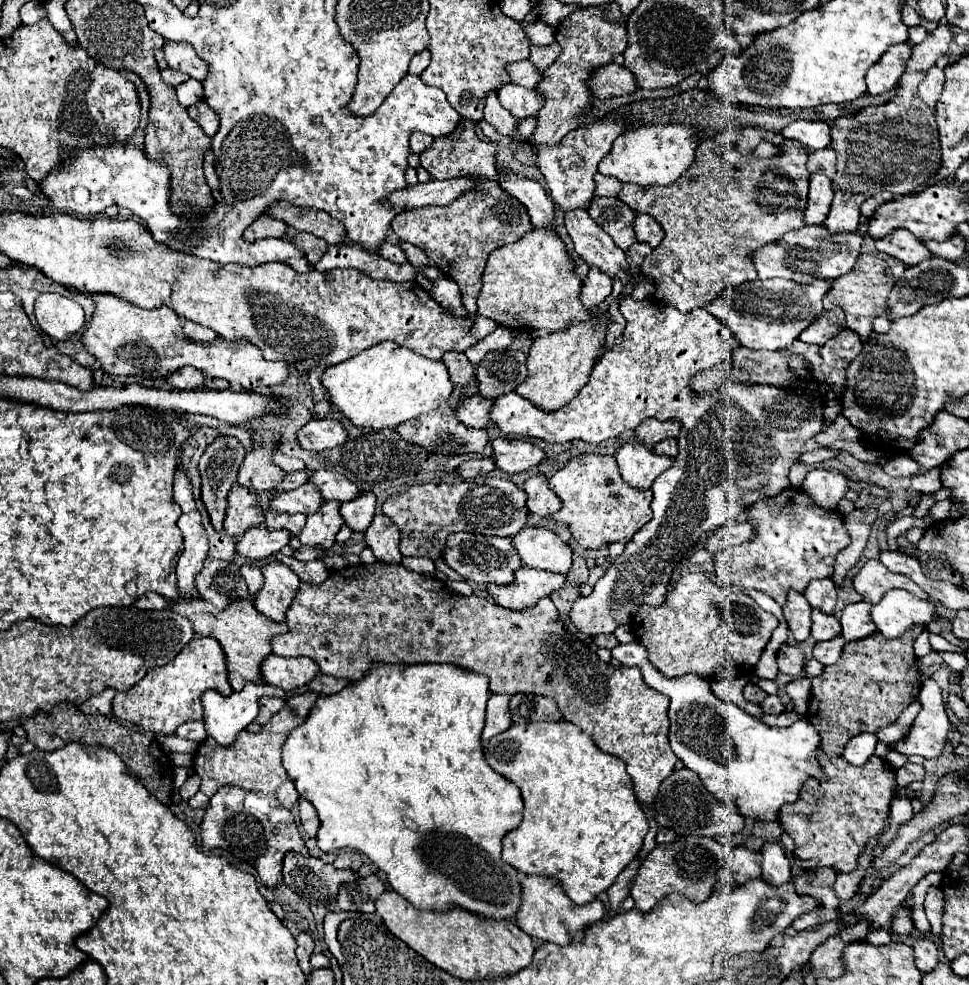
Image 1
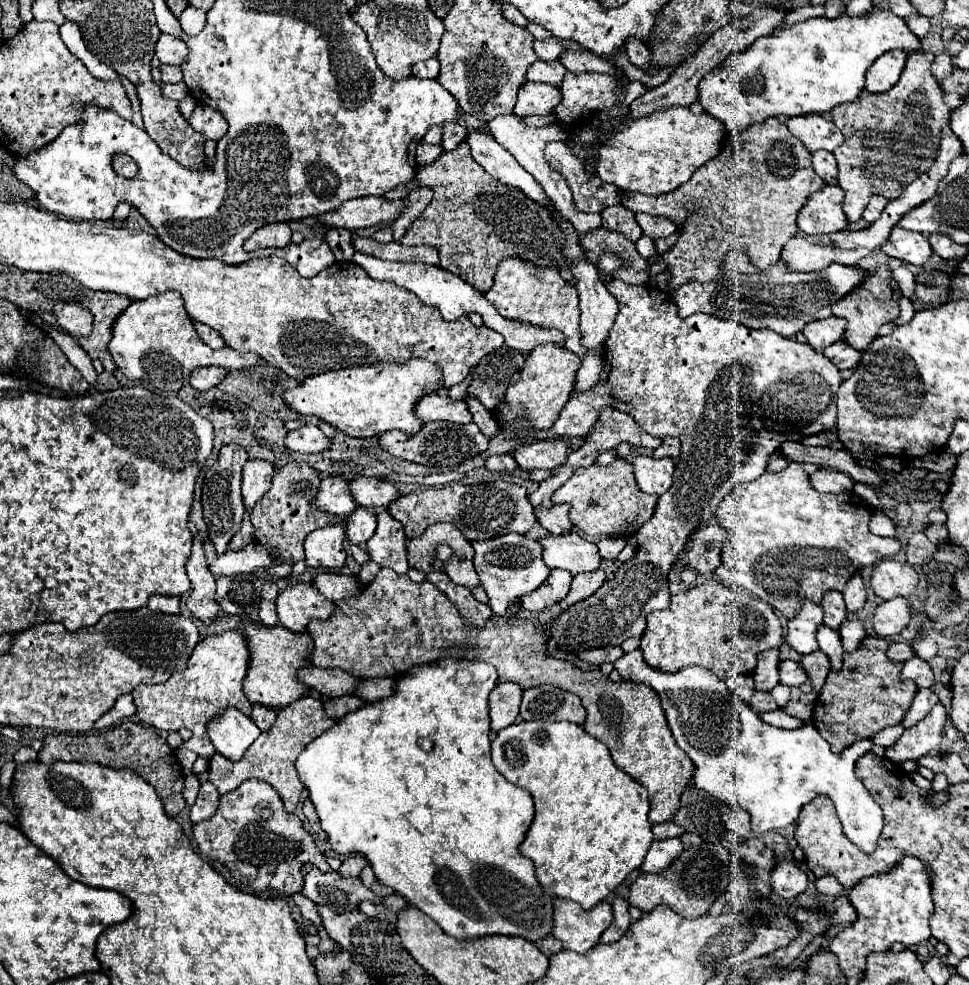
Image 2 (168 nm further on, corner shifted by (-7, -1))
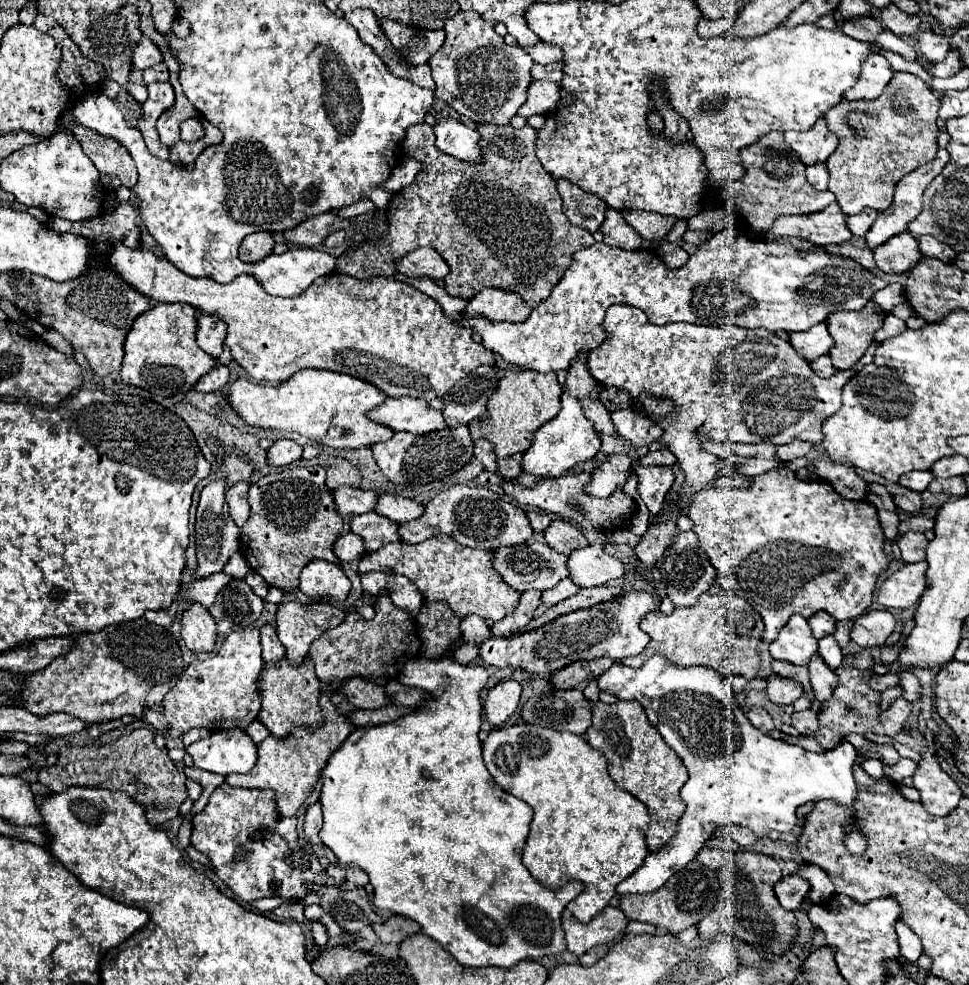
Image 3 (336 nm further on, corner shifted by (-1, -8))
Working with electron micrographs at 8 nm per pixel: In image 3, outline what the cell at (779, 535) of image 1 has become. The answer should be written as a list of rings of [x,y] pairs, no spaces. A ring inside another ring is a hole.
[[[771,469],[757,475],[747,489],[717,487],[701,491],[693,497],[687,515],[717,571],[719,585],[749,601],[763,617],[765,641],[773,641],[795,613],[807,619],[817,611],[827,611],[835,619],[861,617],[871,605],[877,577],[889,565],[877,509],[871,503],[843,499],[827,481],[801,481],[791,469]]]

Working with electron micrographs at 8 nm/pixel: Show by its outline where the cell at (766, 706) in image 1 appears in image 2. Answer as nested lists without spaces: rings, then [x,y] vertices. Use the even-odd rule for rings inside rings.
[[[789,701],[783,710],[785,710],[789,716],[795,716],[795,718],[803,720],[805,724],[811,724],[811,722],[813,722],[813,704]]]

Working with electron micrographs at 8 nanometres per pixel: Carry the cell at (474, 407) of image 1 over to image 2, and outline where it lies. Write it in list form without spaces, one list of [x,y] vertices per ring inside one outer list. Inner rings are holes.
[[[427,394],[419,398],[415,404],[415,414],[423,424],[435,420],[447,420],[455,424],[471,422],[471,412],[463,400],[451,400],[449,396],[439,394]]]

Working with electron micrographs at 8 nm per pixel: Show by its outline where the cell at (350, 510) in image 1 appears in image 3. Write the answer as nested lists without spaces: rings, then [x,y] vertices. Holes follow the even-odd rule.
[[[345,533],[341,535],[335,545],[333,545],[333,553],[341,559],[341,561],[353,561],[353,559],[359,559],[365,549],[363,549],[363,541],[361,537],[357,537],[355,533]]]

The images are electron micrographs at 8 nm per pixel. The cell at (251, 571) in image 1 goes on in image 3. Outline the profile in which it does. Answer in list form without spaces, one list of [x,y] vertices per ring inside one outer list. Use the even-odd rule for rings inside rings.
[[[265,623],[261,627],[261,647],[263,647],[263,661],[279,661],[285,655],[285,647],[277,639],[275,625]]]

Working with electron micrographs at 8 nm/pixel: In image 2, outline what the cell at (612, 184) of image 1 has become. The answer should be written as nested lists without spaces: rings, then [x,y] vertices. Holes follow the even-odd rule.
[[[549,142],[545,146],[545,160],[567,180],[577,210],[601,214],[605,208],[621,202],[619,188],[603,184],[597,176],[587,174],[583,162],[573,158],[565,142]]]

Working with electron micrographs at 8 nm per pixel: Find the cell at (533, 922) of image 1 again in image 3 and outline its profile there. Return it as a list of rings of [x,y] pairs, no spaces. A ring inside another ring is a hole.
[[[605,907],[589,923],[581,923],[575,917],[565,917],[563,933],[567,941],[567,951],[575,957],[581,957],[595,945],[611,943],[623,935],[627,921],[629,919],[619,907]]]

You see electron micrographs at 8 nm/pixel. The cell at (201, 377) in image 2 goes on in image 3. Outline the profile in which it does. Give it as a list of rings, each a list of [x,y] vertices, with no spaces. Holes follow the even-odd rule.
[[[219,365],[217,369],[213,369],[207,375],[203,375],[197,381],[195,389],[203,391],[203,393],[215,393],[215,391],[223,389],[227,385],[227,381],[229,381],[229,369],[225,365]]]

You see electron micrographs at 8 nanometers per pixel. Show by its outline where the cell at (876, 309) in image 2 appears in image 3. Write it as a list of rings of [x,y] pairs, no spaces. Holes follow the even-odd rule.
[[[871,299],[859,311],[837,311],[827,317],[827,329],[835,339],[829,355],[835,369],[851,369],[873,343],[875,331],[883,327],[887,313]]]

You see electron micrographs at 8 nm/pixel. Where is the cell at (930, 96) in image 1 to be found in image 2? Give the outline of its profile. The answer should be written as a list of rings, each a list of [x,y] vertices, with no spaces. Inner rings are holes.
[[[945,46],[939,54],[935,54],[935,60],[933,60],[931,72],[935,74],[935,78],[937,78],[937,80],[943,80],[945,76],[949,76],[949,74],[951,74],[951,70],[953,70],[951,54],[949,54],[949,50],[947,50],[947,46]]]

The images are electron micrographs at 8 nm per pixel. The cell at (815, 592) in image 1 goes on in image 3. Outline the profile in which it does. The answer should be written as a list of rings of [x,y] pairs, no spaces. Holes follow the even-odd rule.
[[[821,611],[821,613],[815,613],[811,619],[809,619],[811,627],[813,627],[813,635],[817,639],[823,639],[825,635],[831,635],[835,631],[835,621],[833,617],[829,617],[829,613]]]

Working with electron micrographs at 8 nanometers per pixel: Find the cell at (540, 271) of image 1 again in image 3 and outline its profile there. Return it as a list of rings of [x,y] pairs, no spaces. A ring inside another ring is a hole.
[[[489,287],[477,293],[465,311],[469,315],[485,315],[491,321],[525,321],[531,307],[513,291]]]

